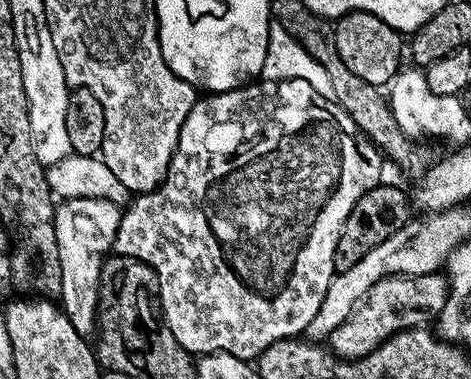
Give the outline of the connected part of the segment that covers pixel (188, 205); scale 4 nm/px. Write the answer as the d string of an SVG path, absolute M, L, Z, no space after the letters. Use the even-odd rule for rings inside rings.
M278 80L265 83L263 86L265 88L245 86L235 88L232 92L208 94L197 99L196 105L192 107L182 126L176 153L172 156L168 174L160 183L160 187L154 189L153 192L137 195L123 209L120 217L114 245L115 255L141 260L142 263L150 265L156 272L157 280L160 283L159 311L162 313L164 324L170 326L170 334L174 334L174 338L178 338L178 342L183 348L197 357L210 356L213 352L225 352L239 360L252 362L274 342L290 340L307 333L314 314L318 314L318 306L322 306L322 298L326 298L326 290L330 286L332 277L336 275L334 268L335 250L347 216L354 210L355 203L367 191L379 185L382 180L379 162L367 160L360 153L360 148L356 145L357 133L355 131L352 131L353 133L344 132L347 128L351 129L353 123L334 99L318 94L318 90L314 90L314 86L310 86L310 82L305 80ZM276 104L280 104L280 108L284 108L284 116L288 116L288 112L292 112L292 116L304 116L307 125L324 124L326 131L333 132L330 144L333 147L340 147L344 151L344 156L336 156L336 160L328 160L327 164L316 164L316 160L312 160L312 164L308 164L308 160L280 160L280 149L282 149L281 144L285 143L284 139L273 134L268 128L269 133L264 129L264 124L268 126L273 123L269 112L272 112L272 108L276 108Z

